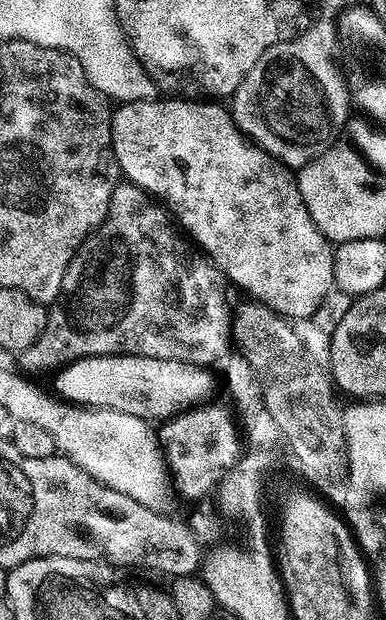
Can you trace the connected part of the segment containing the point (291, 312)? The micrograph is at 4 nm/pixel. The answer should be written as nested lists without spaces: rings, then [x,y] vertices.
[[[158,98],[117,104],[113,108],[111,138],[113,139],[113,153],[117,159],[120,175],[128,183],[148,192],[154,200],[164,205],[175,217],[176,223],[187,233],[188,239],[217,265],[222,277],[225,277],[228,283],[230,280],[231,283],[238,284],[245,291],[245,294],[248,294],[254,300],[258,300],[260,304],[267,305],[271,310],[275,310],[290,322],[305,320],[308,316],[313,316],[320,310],[321,303],[324,300],[326,303],[330,299],[335,288],[333,282],[334,245],[319,230],[319,226],[315,226],[315,222],[311,220],[311,214],[307,214],[307,206],[303,206],[303,194],[299,194],[296,175],[286,168],[276,156],[267,154],[260,146],[253,143],[233,121],[232,111],[226,105],[224,108],[221,104],[224,103],[206,102],[201,98]]]

